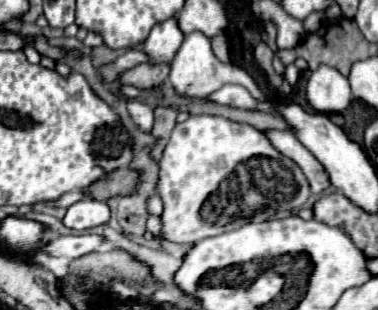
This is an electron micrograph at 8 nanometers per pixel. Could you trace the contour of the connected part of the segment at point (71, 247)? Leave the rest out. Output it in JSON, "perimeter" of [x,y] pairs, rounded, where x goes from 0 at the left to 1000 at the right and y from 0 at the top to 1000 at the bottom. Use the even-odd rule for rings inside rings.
{"perimeter":[[[185,755],[185,761],[153,761],[127,781],[127,800],[116,800],[116,819],[127,826],[164,826],[180,839],[212,832],[233,813],[249,813],[270,787],[265,761],[249,755]]]}

